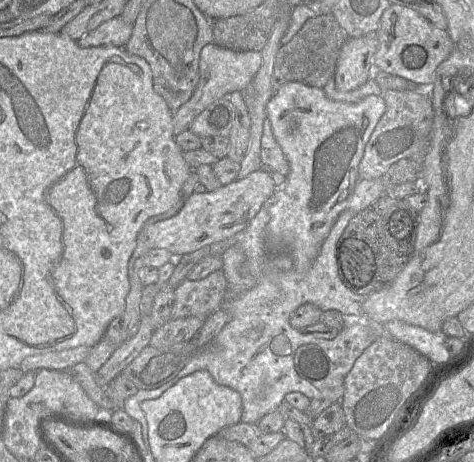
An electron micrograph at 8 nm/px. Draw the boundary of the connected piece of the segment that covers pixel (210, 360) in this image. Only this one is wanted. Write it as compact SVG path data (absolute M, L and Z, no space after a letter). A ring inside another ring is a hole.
M268 202L260 208L242 231L237 244L246 255L248 269L255 277L256 285L241 295L224 301L223 308L230 313L231 319L218 334L217 348L212 351L199 350L171 381L156 389L139 389L124 403L123 410L141 424L145 443L149 443L148 425L141 403L159 398L180 379L198 370L207 370L218 384L239 392L243 403L241 422L252 424L257 424L265 415L278 410L288 393L301 392L310 399L321 397L320 391L295 369L294 354L302 345L318 345L345 379L355 361L376 339L370 322L362 317L363 304L368 296L351 291L339 276L338 241L356 214L353 210L344 210L324 240L310 269L305 273L297 273L293 270L282 272L272 264L267 251L267 226L270 221ZM307 303L314 304L323 311L338 310L344 315L361 318L347 323L333 340L316 338L290 325L291 315L299 306Z

